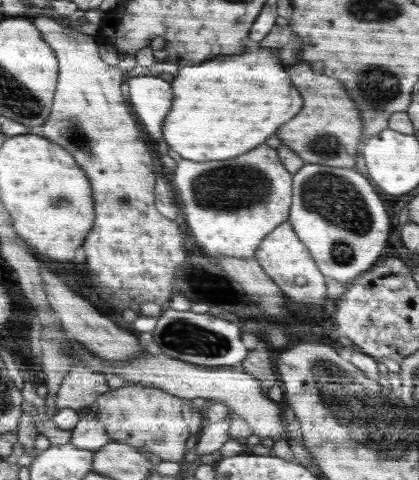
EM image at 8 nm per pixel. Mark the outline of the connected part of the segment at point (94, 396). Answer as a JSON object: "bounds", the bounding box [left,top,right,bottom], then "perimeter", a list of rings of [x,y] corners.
{"bounds":[56,363,111,411],"perimeter":[[[74,363],[58,387],[56,408],[79,411],[85,406],[90,407],[100,396],[111,390],[108,385],[109,377],[103,371]]]}

